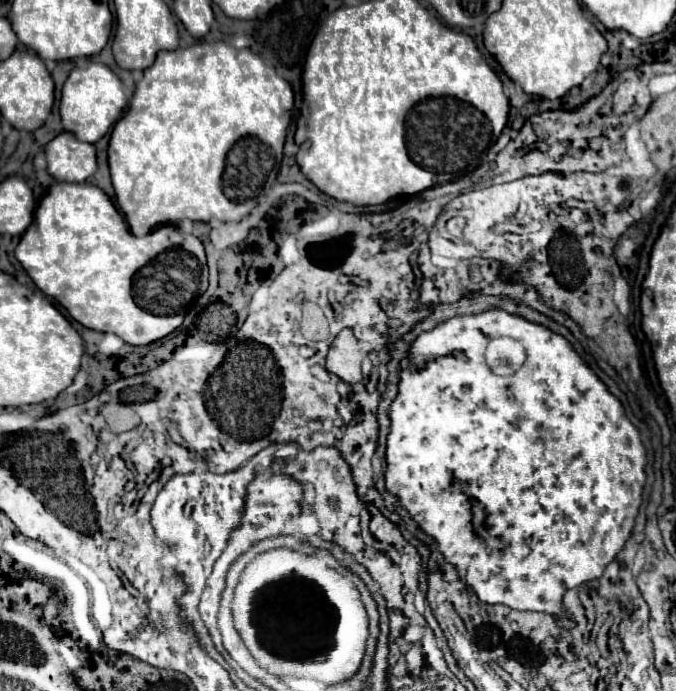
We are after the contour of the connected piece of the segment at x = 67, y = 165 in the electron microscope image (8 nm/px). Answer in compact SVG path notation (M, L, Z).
M70 132L58 134L46 146L48 172L60 182L84 182L97 171L96 150Z

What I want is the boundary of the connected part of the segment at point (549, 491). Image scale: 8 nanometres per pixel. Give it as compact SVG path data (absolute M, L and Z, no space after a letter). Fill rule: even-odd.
M490 308L482 314L472 314L472 316L454 316L438 324L434 330L422 332L408 350L408 364L402 364L400 370L400 382L398 382L398 394L392 400L388 408L388 418L390 418L390 432L386 436L386 490L398 498L398 506L406 508L412 520L434 538L438 544L438 550L442 552L444 560L450 562L460 580L476 592L476 596L486 602L486 604L504 604L512 610L542 610L554 616L564 616L562 614L562 596L566 590L574 586L582 586L594 578L600 578L604 574L604 568L616 558L616 554L624 548L628 542L640 504L642 504L642 488L646 484L646 450L640 440L638 428L626 418L624 408L620 400L610 394L608 386L592 372L592 368L578 356L578 352L572 348L572 344L560 336L548 330L546 326L540 326L536 322L530 322L522 316L508 314L502 308ZM498 336L508 336L514 340L520 340L528 358L522 364L522 368L510 376L510 378L500 378L490 372L484 360L484 350L486 344L492 338ZM468 496L482 502L486 510L486 520L484 528L486 532L500 540L500 548L490 548L482 538L474 532L472 528L472 512L470 512L470 502Z

